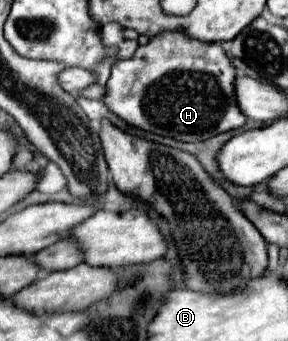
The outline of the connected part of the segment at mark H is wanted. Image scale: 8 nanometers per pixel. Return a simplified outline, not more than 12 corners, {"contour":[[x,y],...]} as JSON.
{"contour":[[162,32],[104,102],[182,142],[244,126],[220,44]]}

